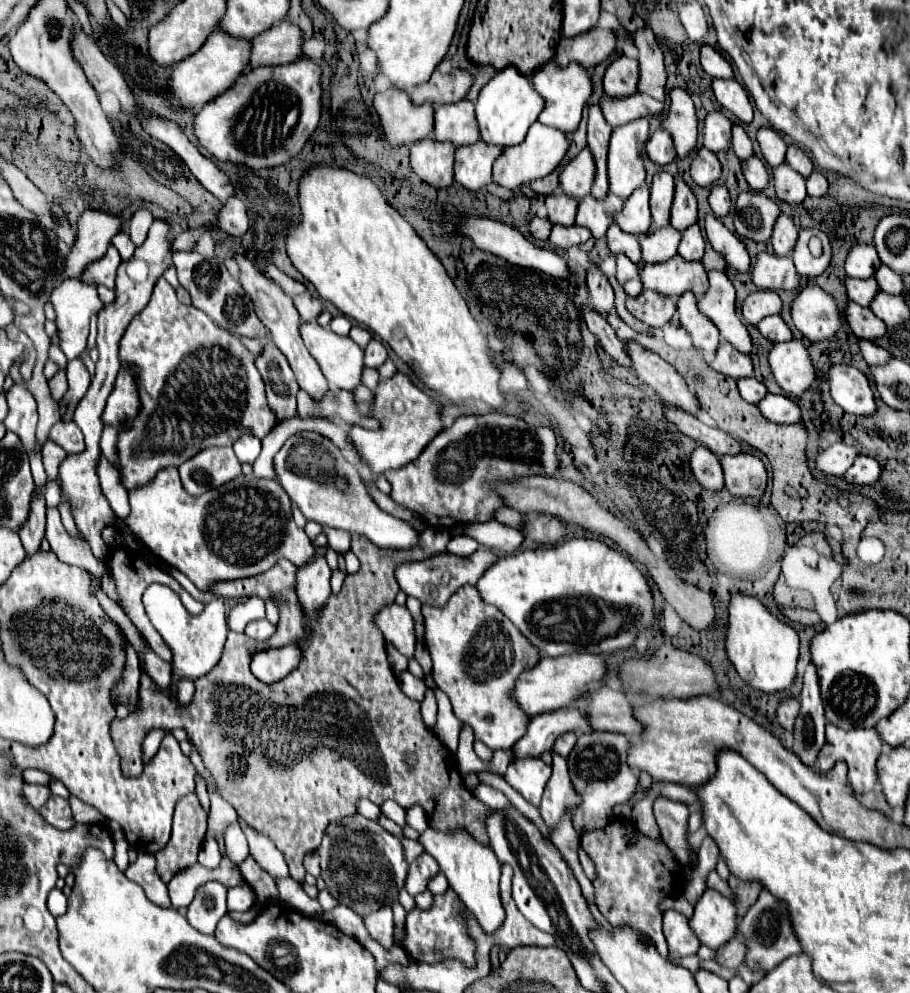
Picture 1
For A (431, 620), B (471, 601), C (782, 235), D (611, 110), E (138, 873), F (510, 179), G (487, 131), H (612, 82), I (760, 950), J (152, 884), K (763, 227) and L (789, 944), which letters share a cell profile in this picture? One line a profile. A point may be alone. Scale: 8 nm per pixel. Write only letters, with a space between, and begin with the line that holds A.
A B
C
D
E J
F
G
H
I L
K

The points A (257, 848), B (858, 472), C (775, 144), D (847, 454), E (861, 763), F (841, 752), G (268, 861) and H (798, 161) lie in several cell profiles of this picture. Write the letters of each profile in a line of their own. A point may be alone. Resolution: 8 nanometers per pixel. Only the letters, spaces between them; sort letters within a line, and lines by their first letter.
A G
B
C
D
E F
H

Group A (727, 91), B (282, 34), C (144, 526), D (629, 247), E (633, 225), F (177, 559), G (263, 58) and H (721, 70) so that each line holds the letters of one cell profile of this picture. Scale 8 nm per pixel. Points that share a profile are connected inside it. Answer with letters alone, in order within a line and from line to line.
A
B G
C F
D
E
H

